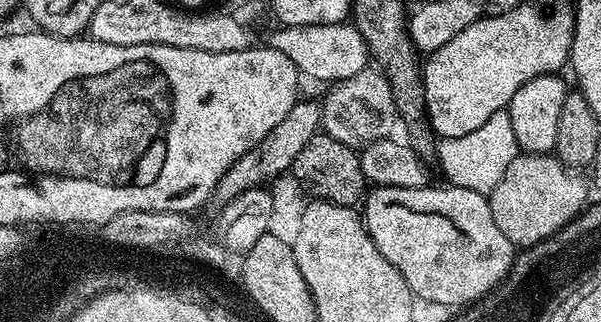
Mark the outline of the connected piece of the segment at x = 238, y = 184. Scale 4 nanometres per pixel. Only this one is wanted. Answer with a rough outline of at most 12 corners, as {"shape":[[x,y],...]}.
{"shape":[[298,101],[212,191],[215,207],[265,187],[319,133],[322,107]]}

